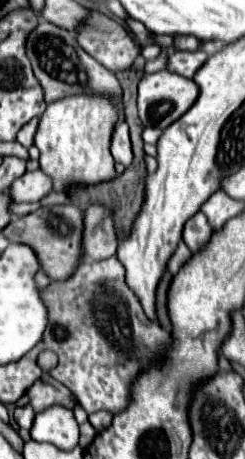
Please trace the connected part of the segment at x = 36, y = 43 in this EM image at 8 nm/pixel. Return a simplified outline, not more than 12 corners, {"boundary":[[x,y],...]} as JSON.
{"boundary":[[40,19],[26,55],[46,103],[74,93],[114,95],[116,75],[74,33]]}

